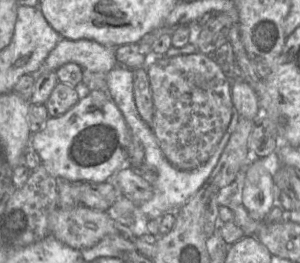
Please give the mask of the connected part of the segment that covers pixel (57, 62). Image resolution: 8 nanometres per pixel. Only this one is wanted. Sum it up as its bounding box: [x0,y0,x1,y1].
[34,39,118,77]

